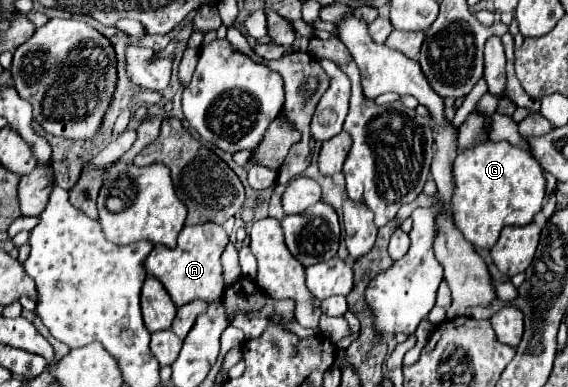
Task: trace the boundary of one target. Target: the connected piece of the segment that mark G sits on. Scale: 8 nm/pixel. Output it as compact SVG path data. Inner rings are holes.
M485 141L463 149L453 161L453 221L473 245L491 249L503 227L527 225L545 201L545 177L533 155L507 141Z

